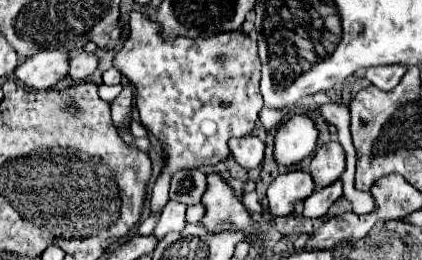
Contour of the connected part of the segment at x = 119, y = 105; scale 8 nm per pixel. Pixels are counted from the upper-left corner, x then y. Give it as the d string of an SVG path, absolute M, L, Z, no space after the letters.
M127 83L127 85L123 87L121 95L111 103L113 121L115 121L115 125L117 125L119 129L123 129L123 119L125 119L125 115L127 115L127 113L131 111L131 107L133 107L131 97L133 97L133 87L131 87L131 83Z

